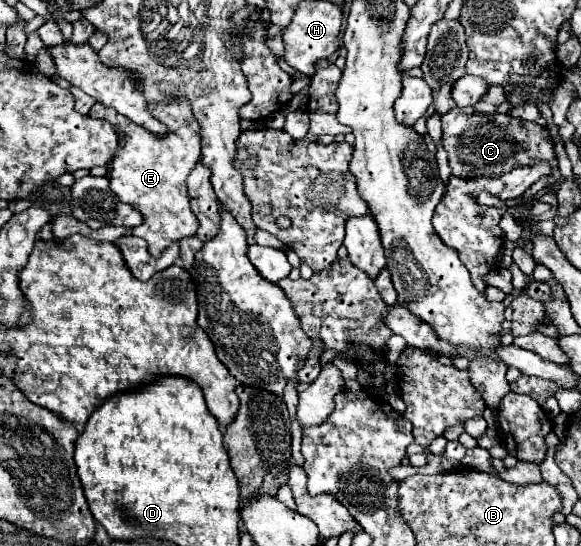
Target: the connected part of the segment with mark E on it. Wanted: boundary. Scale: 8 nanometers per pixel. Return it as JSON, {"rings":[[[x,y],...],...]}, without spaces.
{"rings":[[[172,99],[168,103],[150,105],[150,111],[154,111],[154,117],[158,117],[170,129],[166,137],[158,139],[150,135],[144,127],[130,123],[130,119],[118,115],[116,111],[110,111],[108,107],[102,107],[100,103],[96,103],[88,115],[106,119],[114,125],[116,131],[122,131],[126,135],[126,143],[116,151],[116,157],[110,165],[110,189],[124,203],[132,205],[142,213],[144,221],[142,225],[132,229],[132,235],[142,237],[148,243],[150,255],[158,259],[168,245],[178,243],[184,237],[196,235],[198,231],[200,223],[190,209],[186,177],[202,157],[202,143],[200,127],[190,111],[190,103],[180,103]]]}

